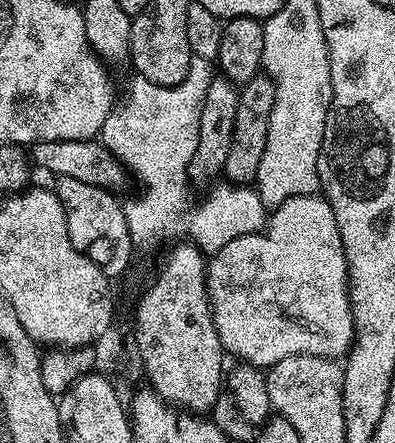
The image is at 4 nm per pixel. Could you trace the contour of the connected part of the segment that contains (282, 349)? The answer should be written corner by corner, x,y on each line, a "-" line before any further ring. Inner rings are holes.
315,192
284,200
284,204
277,207
267,217
266,225
261,232
240,236
236,240
232,240
232,244
224,244
224,248
220,248
220,252
209,259
206,268
206,295
210,297
210,311
214,317
216,332
220,336
223,351
227,355
239,354
242,357
239,359
247,366
269,368
280,360
284,360
284,356
293,354
311,354
338,360
349,355
350,347
354,345
354,317
350,307
350,278
346,274
344,244
340,240
340,228
336,224
336,216
321,193

